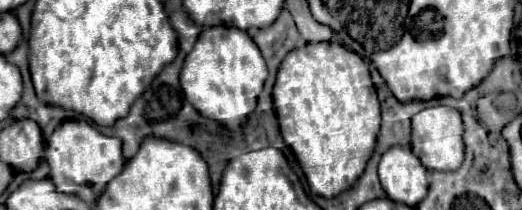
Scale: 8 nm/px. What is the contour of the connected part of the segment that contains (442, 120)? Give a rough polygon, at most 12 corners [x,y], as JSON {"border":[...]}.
{"border":[[460,111],[412,117],[412,151],[430,171],[464,161]]}

